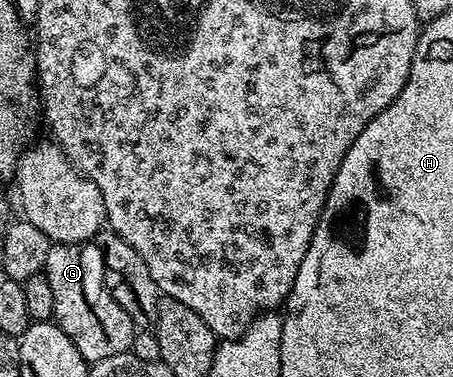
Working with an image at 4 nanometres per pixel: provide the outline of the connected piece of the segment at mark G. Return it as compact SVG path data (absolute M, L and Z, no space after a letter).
M81 241L78 245L53 244L46 255L43 274L50 283L50 295L54 295L54 324L66 331L84 361L110 359L110 355L122 355L131 350L138 330L130 315L114 303L106 287L104 253L97 245L92 241Z

